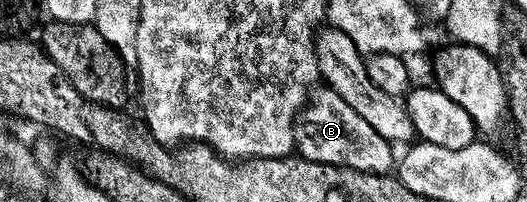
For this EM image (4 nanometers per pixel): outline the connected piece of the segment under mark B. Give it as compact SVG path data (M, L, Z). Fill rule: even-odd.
M328 86L320 87L308 99L295 126L295 146L304 160L352 168L358 172L387 174L397 160L396 154L391 153L393 144L373 130L341 95Z

